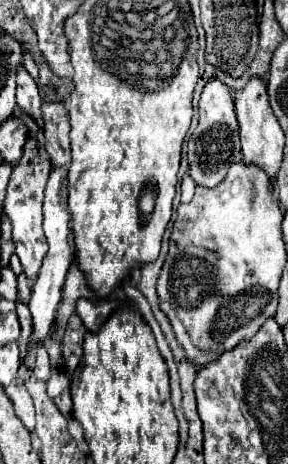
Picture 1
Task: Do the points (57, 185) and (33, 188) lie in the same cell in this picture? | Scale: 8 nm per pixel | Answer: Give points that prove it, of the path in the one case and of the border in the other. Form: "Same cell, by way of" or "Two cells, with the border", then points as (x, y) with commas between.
Two cells, with the border (40, 268), (48, 251), (48, 243), (43, 231), (44, 215), (42, 204), (44, 201), (44, 190), (52, 168)

